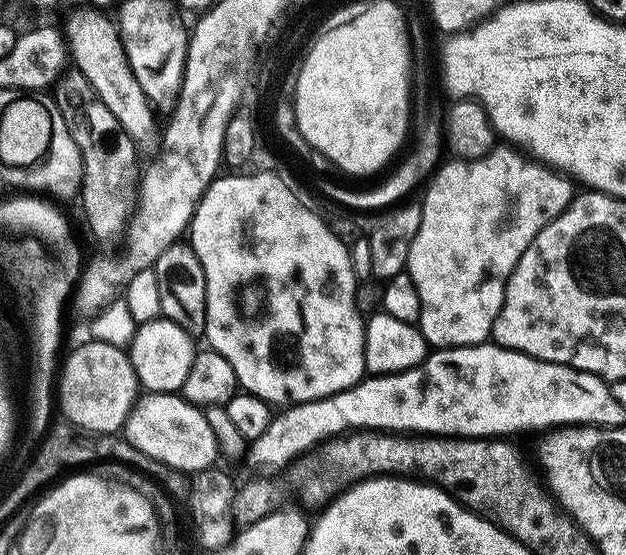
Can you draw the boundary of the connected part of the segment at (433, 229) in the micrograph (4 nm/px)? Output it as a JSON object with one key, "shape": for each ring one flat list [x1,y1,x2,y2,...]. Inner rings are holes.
{"shape":[[504,144,473,162,448,161,452,162,437,165,427,179,428,191,420,206,422,224,418,224,418,232,410,244,406,267,406,273,414,280,414,288,418,288,418,325,432,348,479,346,491,339,494,320,502,308,504,289,522,252,530,248,534,236,558,217,574,197,573,183,565,175,545,168,519,149]]}

